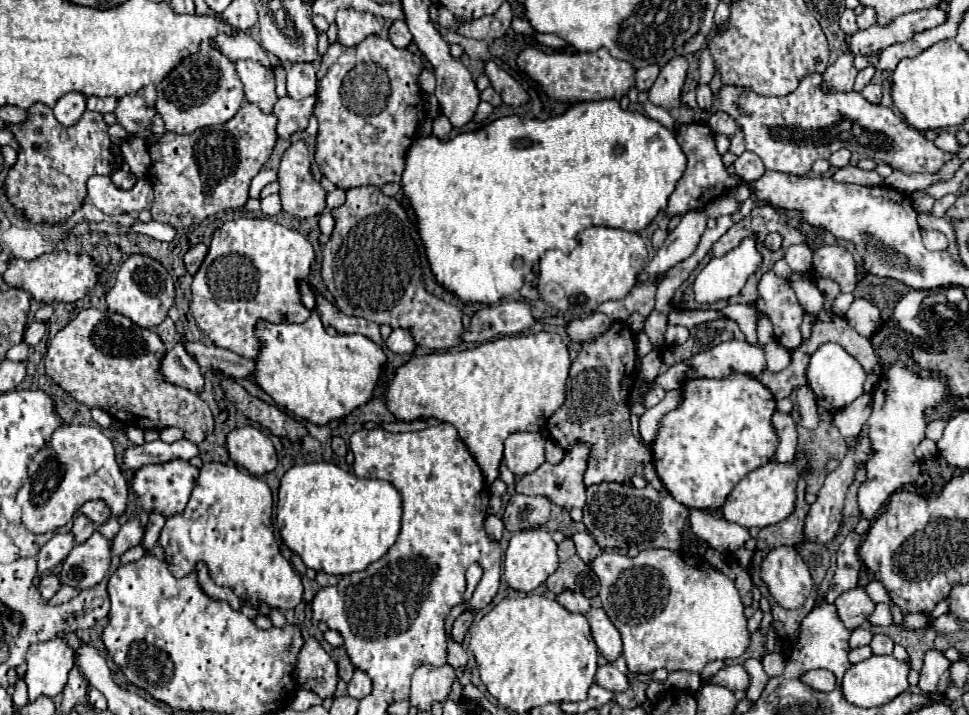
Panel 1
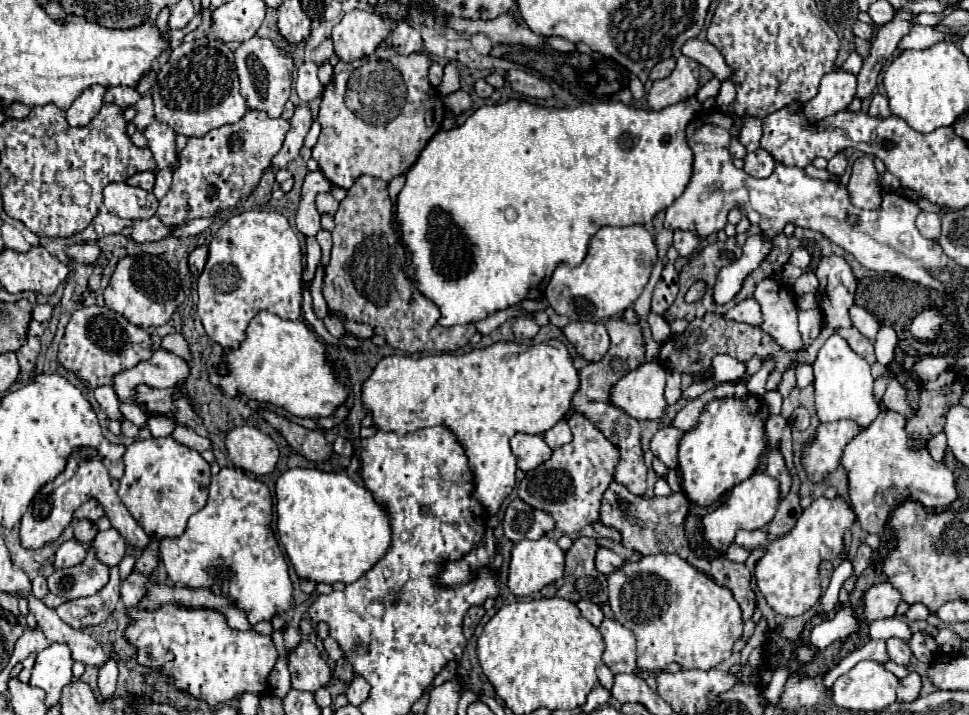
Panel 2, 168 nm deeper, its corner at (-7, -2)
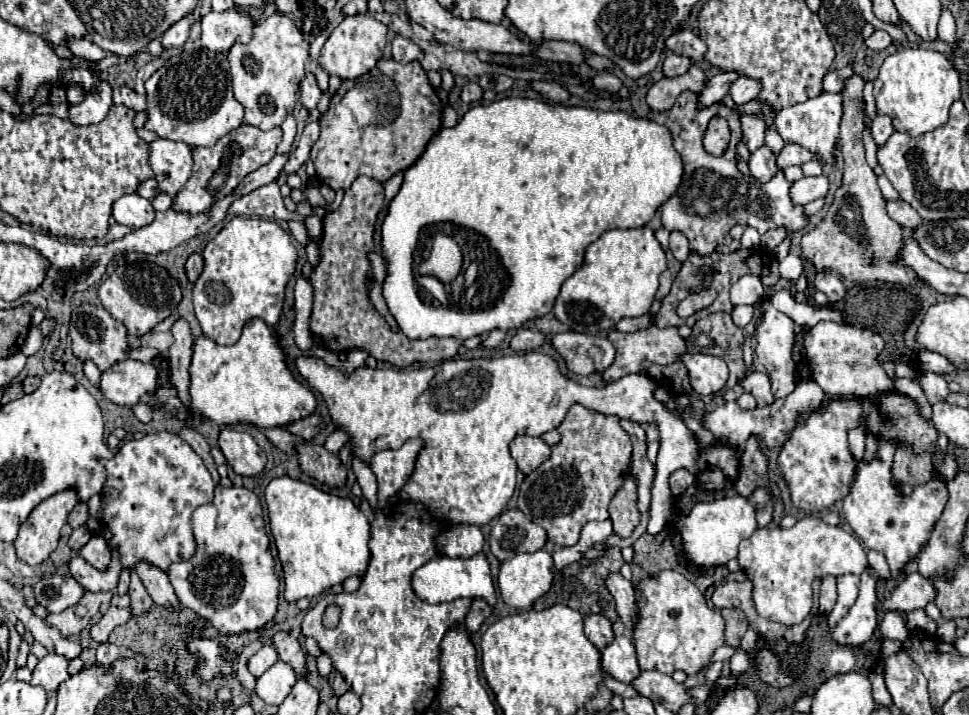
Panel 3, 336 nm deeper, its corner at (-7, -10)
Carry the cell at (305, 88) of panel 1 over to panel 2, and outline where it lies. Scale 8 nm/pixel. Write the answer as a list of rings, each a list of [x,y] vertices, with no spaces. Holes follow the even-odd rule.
[[[307,60],[299,66],[297,70],[297,80],[295,80],[295,90],[303,102],[311,102],[323,92],[323,84],[317,78],[317,64]]]

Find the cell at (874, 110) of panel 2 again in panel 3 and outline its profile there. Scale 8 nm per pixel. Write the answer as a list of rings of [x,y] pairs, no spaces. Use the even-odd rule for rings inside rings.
[[[875,116],[875,120],[871,122],[871,134],[873,134],[873,140],[877,146],[883,146],[893,132],[895,130],[893,130],[889,116]]]

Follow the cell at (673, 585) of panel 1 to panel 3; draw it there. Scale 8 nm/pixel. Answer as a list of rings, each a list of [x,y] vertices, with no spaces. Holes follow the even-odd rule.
[[[667,570],[639,582],[635,588],[639,620],[635,624],[635,648],[641,670],[659,670],[671,676],[675,670],[697,674],[711,654],[725,644],[725,624],[717,608],[709,608],[705,596],[683,574]]]

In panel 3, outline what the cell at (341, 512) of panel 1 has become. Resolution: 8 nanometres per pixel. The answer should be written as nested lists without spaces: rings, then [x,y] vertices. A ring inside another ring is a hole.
[[[289,476],[273,478],[265,488],[269,528],[283,566],[287,602],[319,596],[353,574],[365,574],[369,564],[369,522],[349,500],[331,496]]]

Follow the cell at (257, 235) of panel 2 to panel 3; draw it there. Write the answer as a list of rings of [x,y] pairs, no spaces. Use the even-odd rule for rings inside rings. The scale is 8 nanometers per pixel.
[[[249,216],[231,218],[205,246],[203,260],[203,272],[193,286],[193,306],[205,336],[217,344],[235,344],[247,320],[261,318],[269,326],[279,322],[285,284],[295,272],[297,250],[277,222]]]

